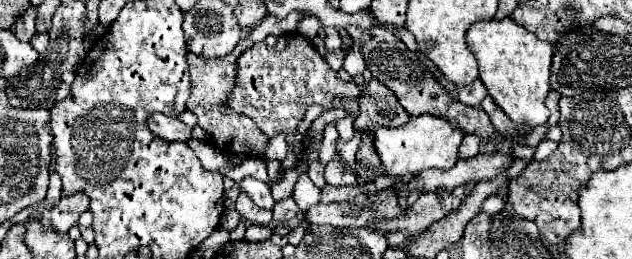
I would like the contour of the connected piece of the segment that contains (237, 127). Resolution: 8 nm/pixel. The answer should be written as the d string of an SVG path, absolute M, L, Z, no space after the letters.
M241 38L235 50L223 58L199 58L189 52L189 72L191 72L191 96L187 100L187 110L191 110L199 118L199 126L207 132L211 138L211 144L219 148L227 156L249 156L249 158L263 158L265 148L269 144L269 138L255 126L255 122L247 116L237 114L233 108L227 106L227 98L231 96L231 90L235 88L235 68L237 68L237 56L243 54L247 48L251 48L251 38Z

